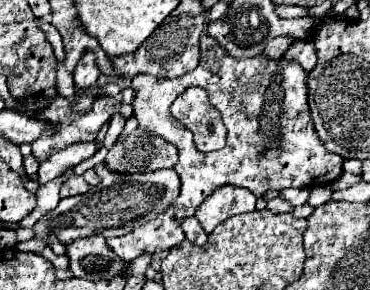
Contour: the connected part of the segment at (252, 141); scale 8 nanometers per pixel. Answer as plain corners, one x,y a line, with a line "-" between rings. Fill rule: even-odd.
209,35
201,37
201,61
193,73
177,79
159,79
149,75
133,77
131,89
135,91
135,99
131,105
137,129
159,135
177,147
179,161
173,169
181,177
181,193
155,221
127,235
107,239
107,245
127,263
143,253
175,247
185,239
181,221
191,217
217,187
227,183
245,187
261,197
269,189
281,191
287,187
315,187
309,183
325,185
335,181
343,173
343,159
329,153
315,135
307,107
305,79
307,73
297,63
285,59
267,61
263,55
233,59
-
187,87
207,89
211,105
221,113
227,127
227,145
223,149
215,153
197,151
193,133
171,117
171,103

